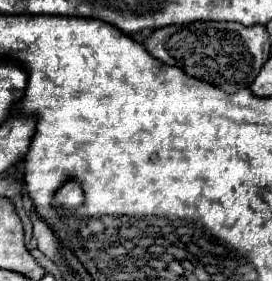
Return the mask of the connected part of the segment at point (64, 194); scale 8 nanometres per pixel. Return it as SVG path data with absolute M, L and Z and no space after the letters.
M72 181L64 183L60 187L60 191L56 193L56 203L68 211L74 211L82 203L82 199L84 199L84 193L82 193L80 185L72 183Z

